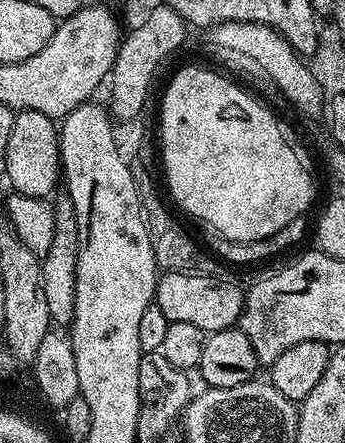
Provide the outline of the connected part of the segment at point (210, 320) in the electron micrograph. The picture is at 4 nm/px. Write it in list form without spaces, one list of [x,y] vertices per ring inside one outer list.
[[[168,270],[158,275],[155,283],[154,305],[165,312],[165,316],[170,322],[177,324],[194,324],[196,328],[201,328],[204,334],[216,334],[218,330],[230,330],[236,325],[243,311],[244,287],[238,286],[235,282],[218,282],[215,278],[206,278],[203,274],[195,274],[185,270]]]

